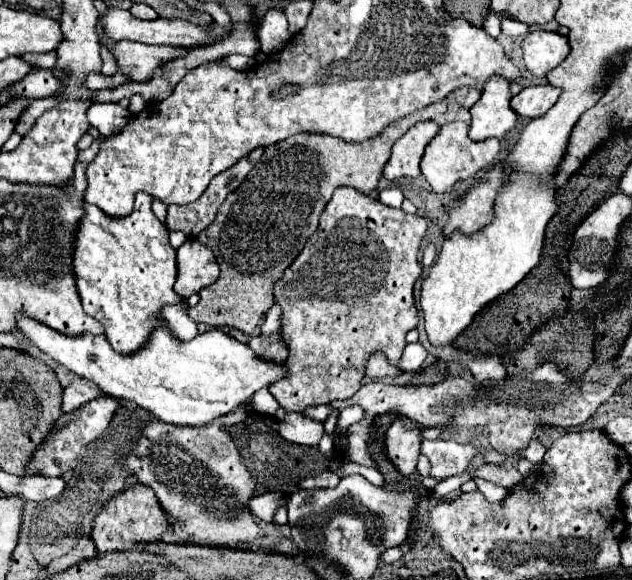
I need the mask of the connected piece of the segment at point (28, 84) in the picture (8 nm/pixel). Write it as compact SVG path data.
M37 68L35 72L31 72L27 78L23 78L17 86L15 86L15 96L19 98L47 98L47 96L55 96L59 90L59 80L53 76L53 70L43 70Z

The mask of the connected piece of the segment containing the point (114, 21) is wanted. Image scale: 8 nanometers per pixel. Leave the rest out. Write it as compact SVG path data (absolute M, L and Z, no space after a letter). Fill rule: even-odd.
M109 8L105 18L103 18L103 30L109 38L113 40L133 40L141 44L171 44L171 46L181 46L181 48L197 48L201 44L211 44L211 28L207 26L197 26L189 20L167 20L167 18L157 18L157 20L137 20L129 14L129 10L121 8Z

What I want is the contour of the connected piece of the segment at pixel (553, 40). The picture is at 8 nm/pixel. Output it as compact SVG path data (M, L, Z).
M533 30L523 38L521 50L529 72L535 76L545 76L567 58L569 42L557 32Z

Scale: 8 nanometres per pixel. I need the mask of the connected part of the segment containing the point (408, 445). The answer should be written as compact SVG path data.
M393 422L385 432L385 454L401 476L411 476L419 458L419 430L405 430L401 422Z

